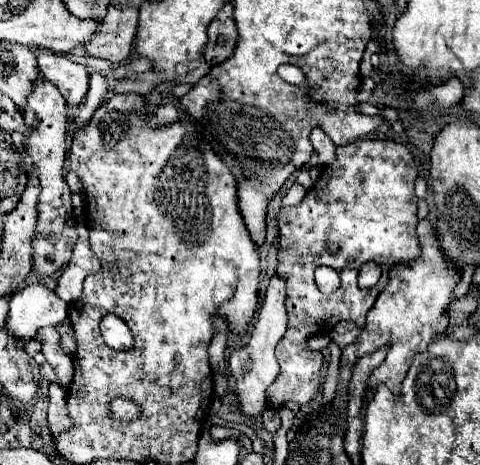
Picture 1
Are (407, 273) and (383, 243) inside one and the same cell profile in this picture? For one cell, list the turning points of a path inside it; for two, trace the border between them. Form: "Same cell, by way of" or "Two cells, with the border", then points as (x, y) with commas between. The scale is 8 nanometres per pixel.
Two cells, with the border (384, 288), (389, 282), (390, 268), (415, 260), (421, 254), (420, 245)

